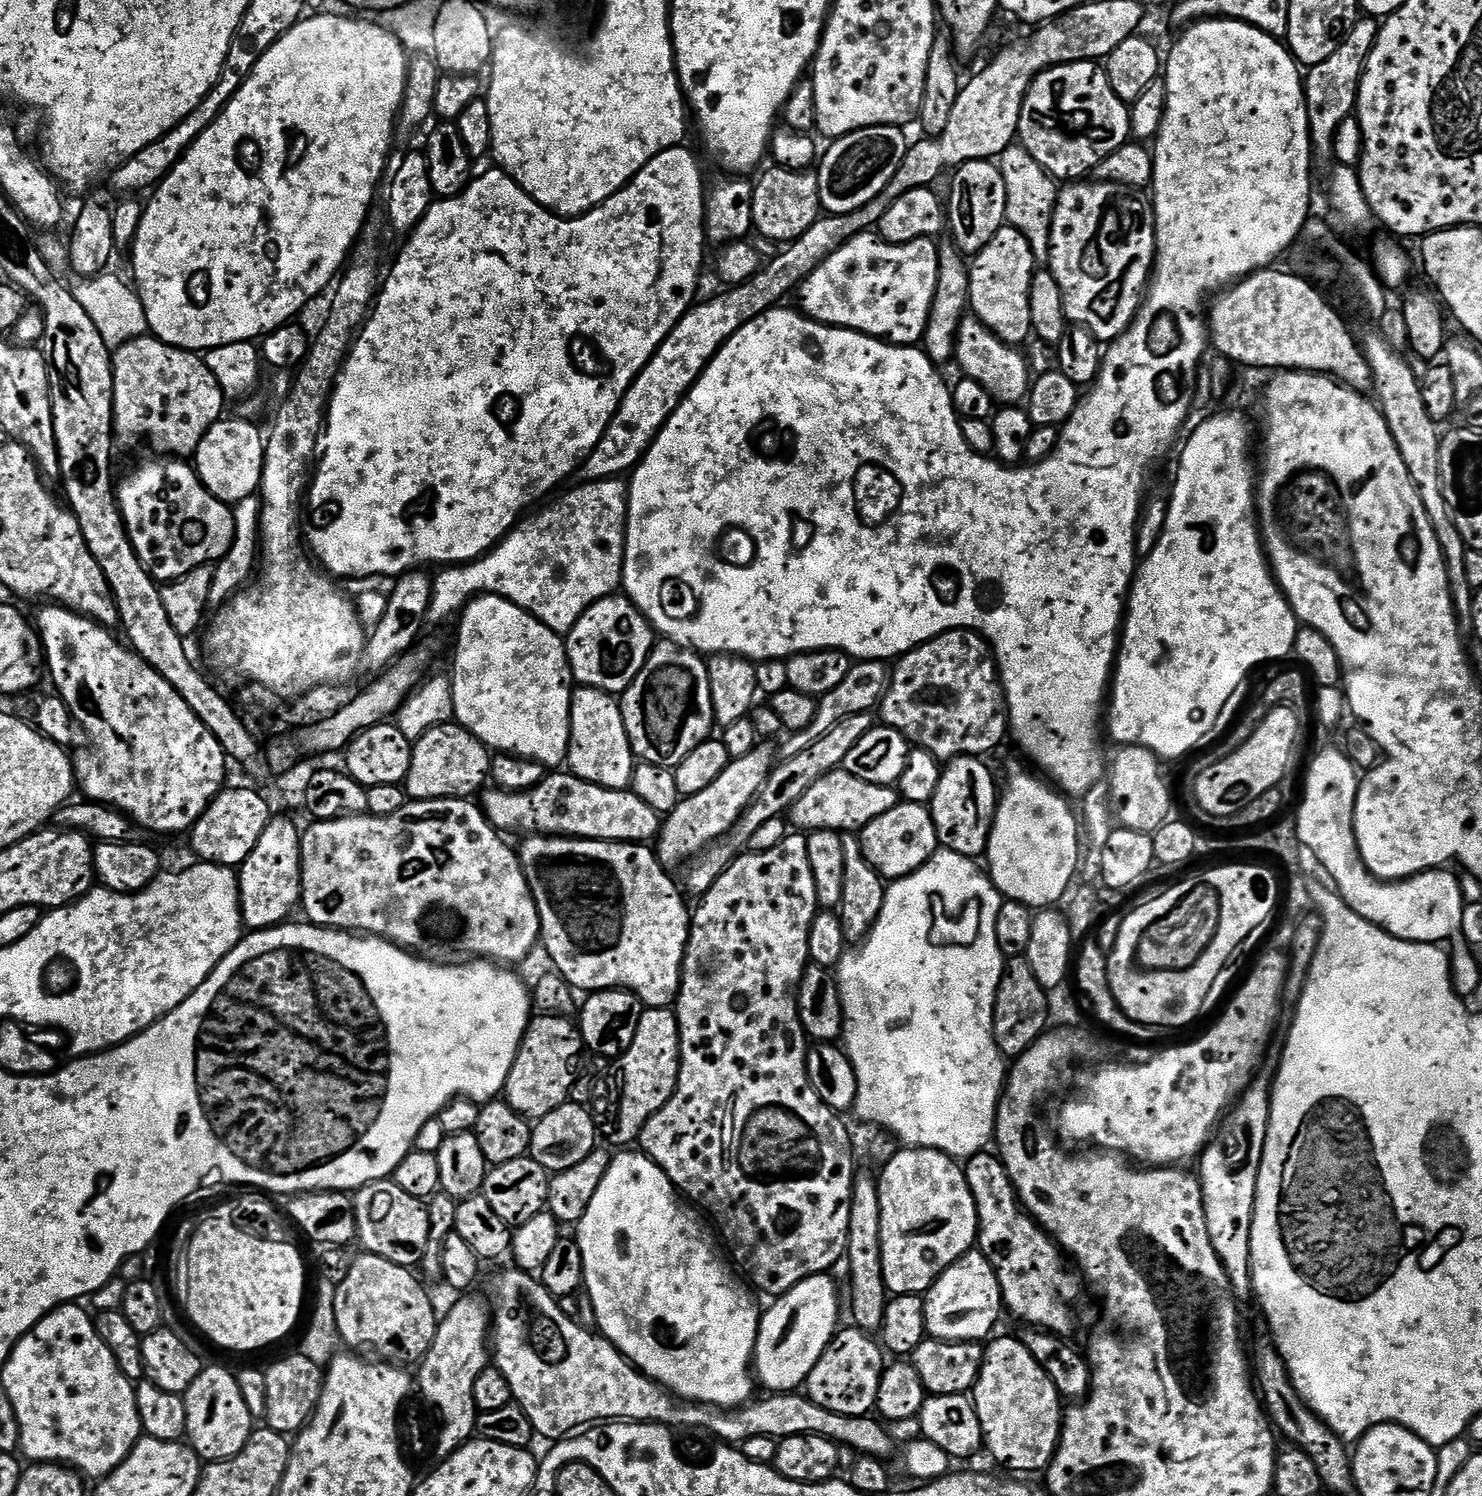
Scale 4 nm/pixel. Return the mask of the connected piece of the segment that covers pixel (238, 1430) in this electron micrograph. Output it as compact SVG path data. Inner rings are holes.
M208 1366L198 1374L198 1378L194 1378L188 1391L183 1393L186 1406L186 1440L201 1461L234 1458L248 1445L253 1434L254 1419L236 1378L237 1373L233 1369Z

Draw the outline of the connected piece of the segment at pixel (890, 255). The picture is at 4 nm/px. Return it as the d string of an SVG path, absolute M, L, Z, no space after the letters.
M871 231L858 233L858 235L850 238L840 249L830 254L805 280L801 281L798 287L798 297L800 296L800 304L798 303L799 311L803 312L805 316L809 316L811 320L818 321L819 324L830 324L833 328L849 328L879 340L886 340L889 344L919 345L924 339L924 331L928 325L928 315L932 309L934 294L938 286L939 261L940 250L935 239L918 238L914 242L906 242L905 244L890 244L887 240L880 239L879 235L873 234Z

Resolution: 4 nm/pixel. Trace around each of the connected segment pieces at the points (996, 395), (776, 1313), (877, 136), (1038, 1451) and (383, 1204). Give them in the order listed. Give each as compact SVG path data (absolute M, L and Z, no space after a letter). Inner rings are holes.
M968 314L958 326L954 364L964 371L961 373L967 379L978 382L978 386L983 386L997 405L1016 406L1027 397L1030 387L1028 364L1020 351L1019 347L999 340L982 321Z
M828 1274L807 1276L763 1309L754 1353L754 1376L768 1387L769 1393L795 1393L836 1335L841 1323L842 1296L836 1293L836 1284L830 1277Z
M879 124L854 130L838 142L829 143L828 153L825 156L823 153L818 160L821 209L831 215L846 215L878 198L906 158L910 140L904 137L904 132L903 127L894 124Z
M1015 1335L1000 1336L987 1341L984 1350L984 1361L982 1362L982 1370L976 1379L976 1385L972 1387L970 1399L974 1410L978 1414L978 1422L982 1426L982 1434L984 1435L983 1447L988 1448L988 1452L1001 1464L1004 1468L1009 1468L1009 1473L1024 1474L1020 1472L1040 1472L1043 1473L1047 1469L1048 1463L1056 1456L1056 1448L1060 1444L1060 1429L1064 1426L1064 1418L1066 1415L1065 1409L1060 1409L1062 1405L1062 1397L1060 1391L1056 1388L1056 1383L1050 1378L1050 1374L1046 1374L1046 1370L1042 1370L1042 1366L1038 1366L1038 1362L1034 1358L1034 1354L1030 1354L1030 1350L1026 1350L1026 1346Z
M395 1179L375 1180L355 1193L356 1206L356 1240L361 1244L364 1252L386 1258L386 1262L394 1262L398 1266L415 1269L426 1254L427 1240L430 1238L430 1218L425 1201L410 1198L402 1186L396 1184Z

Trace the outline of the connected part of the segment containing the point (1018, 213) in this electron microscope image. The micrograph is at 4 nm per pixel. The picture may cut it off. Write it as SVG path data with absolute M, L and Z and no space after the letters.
M1013 144L998 158L1000 172L1006 183L1006 222L1016 228L1031 244L1037 265L1045 265L1049 258L1049 234L1052 233L1053 210L1059 196L1057 181L1049 175L1023 145Z

